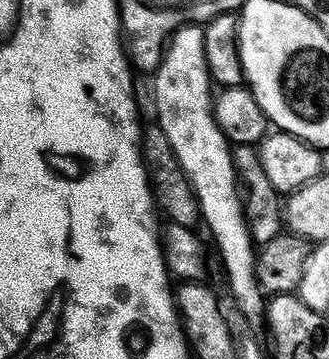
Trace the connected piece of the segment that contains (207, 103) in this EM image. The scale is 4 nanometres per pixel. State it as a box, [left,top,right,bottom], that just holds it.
[153,23,265,328]

